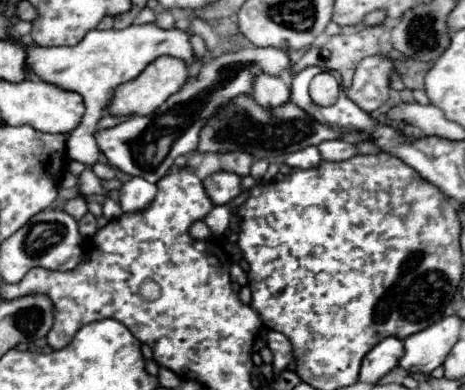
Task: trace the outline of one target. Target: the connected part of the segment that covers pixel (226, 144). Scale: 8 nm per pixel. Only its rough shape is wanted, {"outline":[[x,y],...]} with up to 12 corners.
{"outline":[[237,97],[199,135],[201,153],[295,153],[341,133],[295,103]]}

